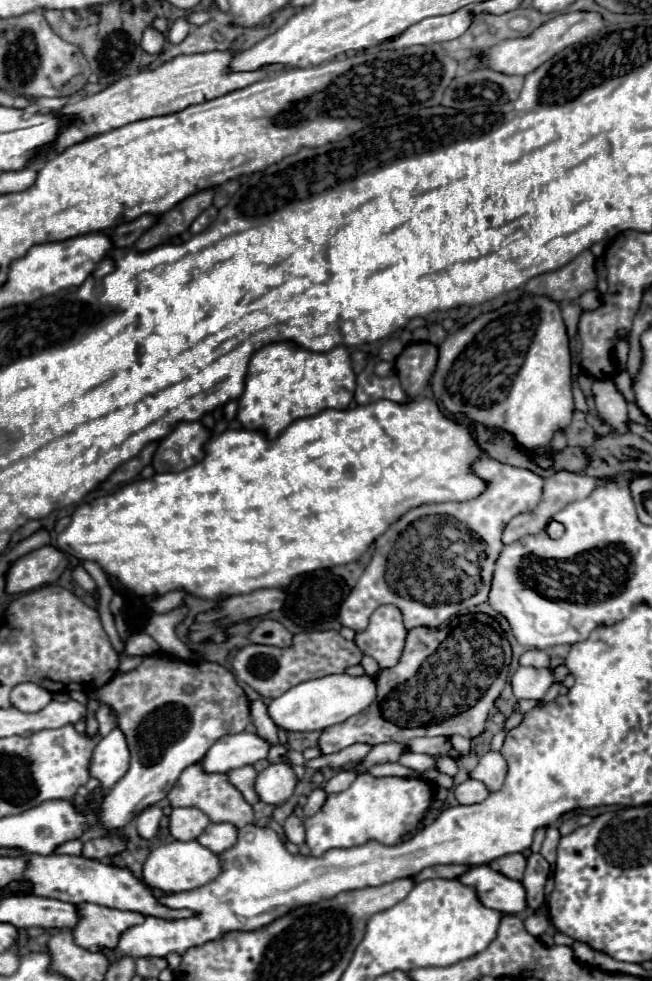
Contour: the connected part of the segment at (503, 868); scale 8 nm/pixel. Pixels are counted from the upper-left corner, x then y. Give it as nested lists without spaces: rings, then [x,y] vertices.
[[[512,853],[512,855],[504,855],[500,859],[494,859],[490,863],[490,867],[494,871],[500,871],[502,875],[506,875],[510,879],[520,881],[522,875],[524,875],[524,869],[526,869],[526,859],[524,859],[522,853]]]

